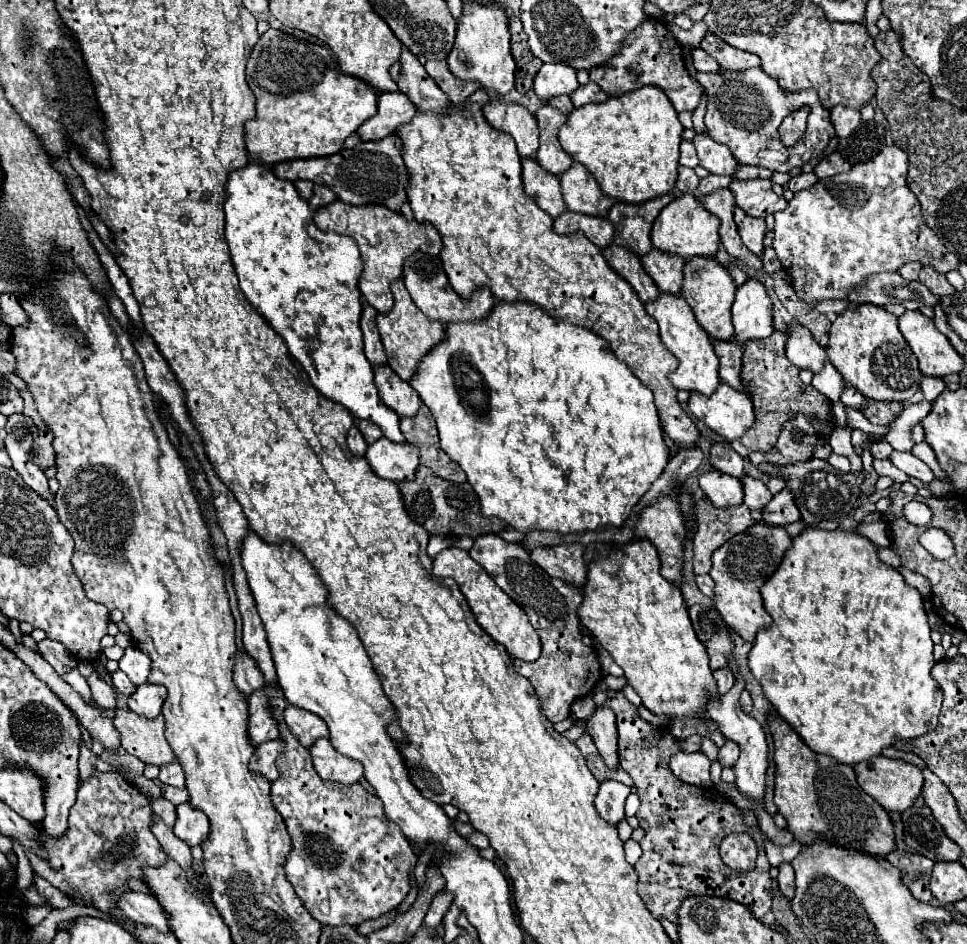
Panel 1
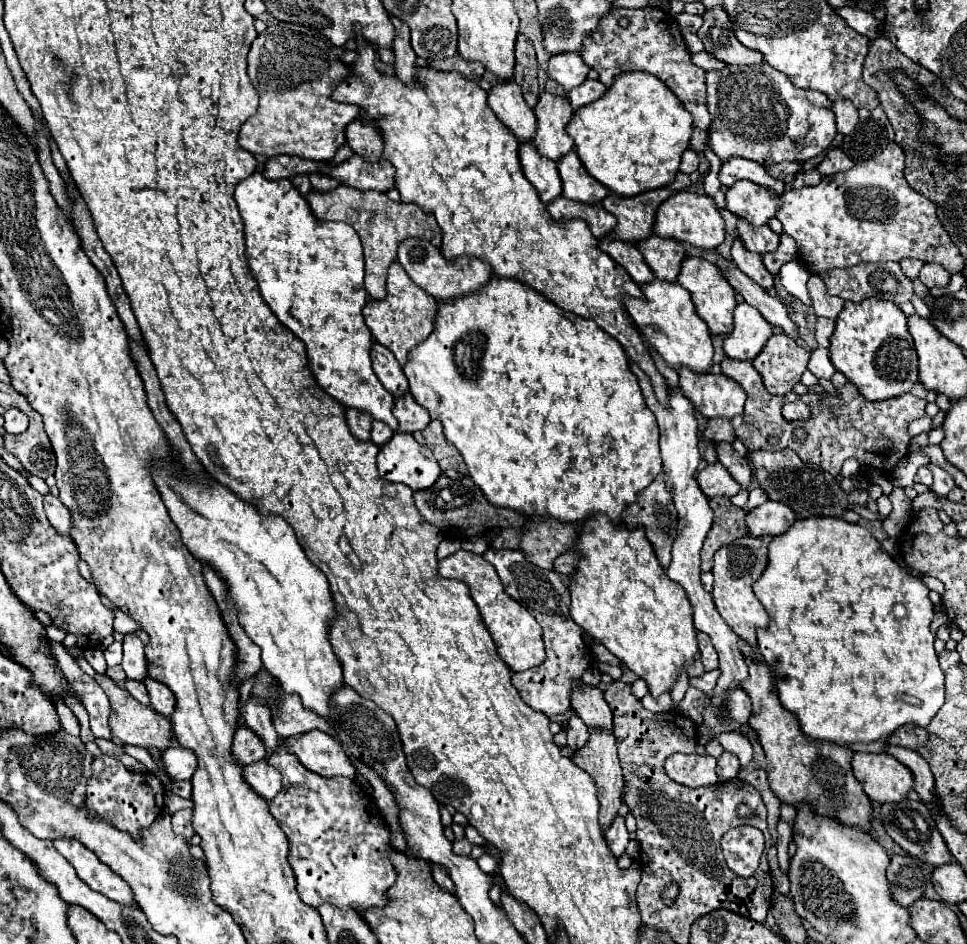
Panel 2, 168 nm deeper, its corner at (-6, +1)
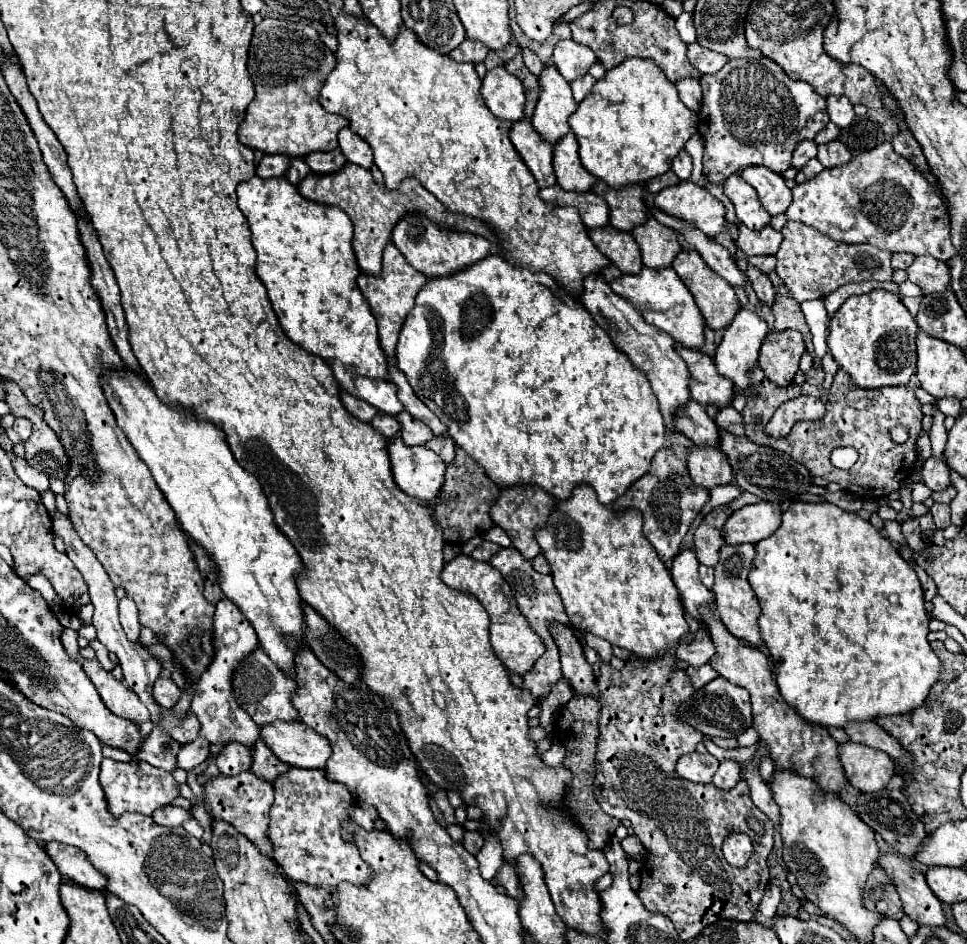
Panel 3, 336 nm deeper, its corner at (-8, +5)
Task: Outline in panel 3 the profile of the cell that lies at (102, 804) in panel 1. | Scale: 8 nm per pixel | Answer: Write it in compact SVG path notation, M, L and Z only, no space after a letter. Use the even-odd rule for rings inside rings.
M103 758L99 782L103 786L109 812L115 818L119 818L127 812L151 816L157 808L171 804L171 800L179 796L179 784L173 780L171 772L157 770L157 768L153 768L153 766L149 766L147 762L141 762L141 760L117 762L117 760L111 760L111 758Z

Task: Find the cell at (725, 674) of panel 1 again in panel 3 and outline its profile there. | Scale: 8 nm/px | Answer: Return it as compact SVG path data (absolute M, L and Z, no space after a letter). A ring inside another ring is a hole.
M705 664L705 666L699 666L699 668L691 668L691 666L689 666L685 672L687 672L687 676L691 678L691 684L693 684L695 690L703 688L707 682L711 682L711 680L715 680L715 678L719 676L717 670L715 670L711 664Z

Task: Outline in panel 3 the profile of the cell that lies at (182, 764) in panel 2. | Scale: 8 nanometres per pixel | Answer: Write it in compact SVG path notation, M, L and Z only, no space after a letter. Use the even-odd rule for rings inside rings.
M195 738L193 742L181 746L177 756L177 766L189 772L197 768L201 762L205 762L207 756L209 756L209 742L205 742L205 738Z

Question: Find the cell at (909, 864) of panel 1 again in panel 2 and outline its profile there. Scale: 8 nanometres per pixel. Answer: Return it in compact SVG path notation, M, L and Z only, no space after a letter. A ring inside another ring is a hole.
M893 856L887 868L887 880L891 886L891 898L899 902L899 906L907 908L917 898L925 896L925 888L931 884L933 866L927 862L919 862L911 856Z

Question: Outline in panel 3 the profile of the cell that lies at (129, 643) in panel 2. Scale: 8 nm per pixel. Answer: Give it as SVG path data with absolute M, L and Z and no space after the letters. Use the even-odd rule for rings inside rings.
M129 598L119 600L119 620L121 620L121 626L123 626L125 634L127 634L127 638L129 638L131 642L137 642L141 624L139 624L137 606L135 606L133 600L129 600Z

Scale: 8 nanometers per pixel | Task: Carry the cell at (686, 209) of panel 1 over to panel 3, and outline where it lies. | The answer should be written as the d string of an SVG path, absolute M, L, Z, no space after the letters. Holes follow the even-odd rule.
M689 180L663 188L653 198L653 206L669 216L697 226L709 238L715 238L725 226L725 206L703 186Z

